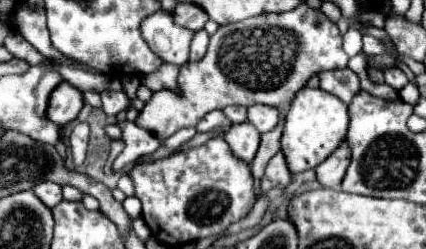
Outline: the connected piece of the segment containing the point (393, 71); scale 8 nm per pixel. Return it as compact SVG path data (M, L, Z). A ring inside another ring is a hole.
M389 67L389 69L383 69L383 75L385 75L385 83L395 87L395 89L401 89L409 83L407 75L399 69L399 67Z

